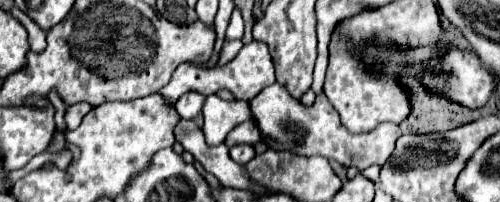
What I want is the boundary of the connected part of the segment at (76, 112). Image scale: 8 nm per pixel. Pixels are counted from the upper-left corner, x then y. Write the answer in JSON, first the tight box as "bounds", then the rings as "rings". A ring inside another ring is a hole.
{"bounds":[65,102,92,130],"rings":[[[79,102],[73,106],[69,106],[65,113],[65,122],[67,130],[73,130],[79,126],[83,117],[92,109],[88,103]]]}

